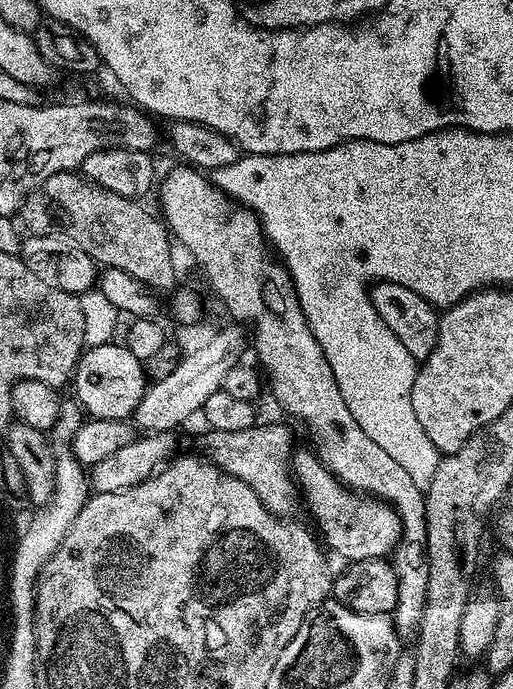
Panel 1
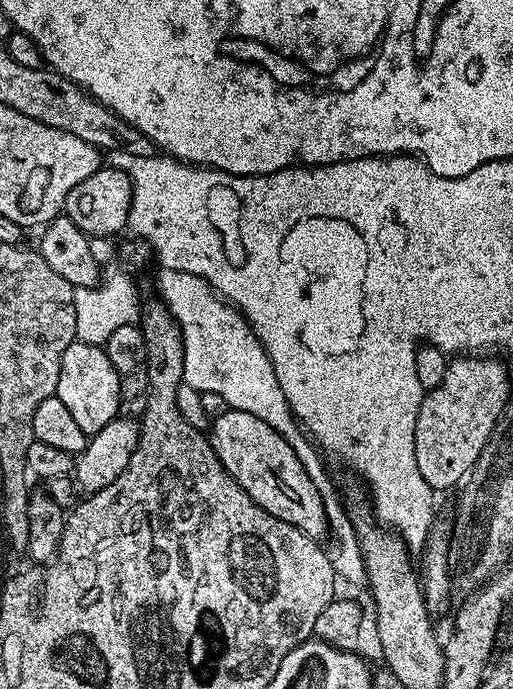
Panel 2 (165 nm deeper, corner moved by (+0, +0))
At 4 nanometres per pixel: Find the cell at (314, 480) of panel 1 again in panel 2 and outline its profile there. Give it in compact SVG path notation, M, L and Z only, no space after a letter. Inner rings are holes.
M228 408L211 421L210 439L222 466L266 514L290 522L290 526L302 530L311 540L320 542L329 535L326 510L317 487L310 482L290 443L274 427L245 410Z

